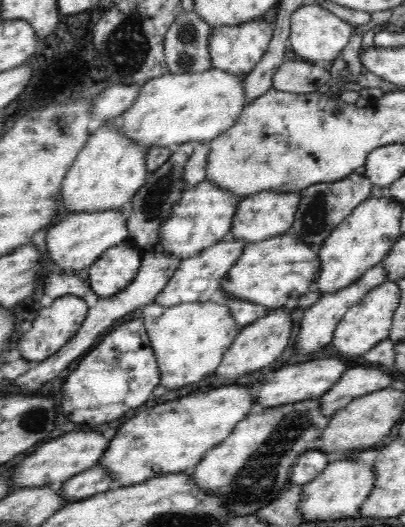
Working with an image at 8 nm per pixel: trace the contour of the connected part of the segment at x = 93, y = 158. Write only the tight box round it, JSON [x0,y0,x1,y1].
[62,119,147,212]

